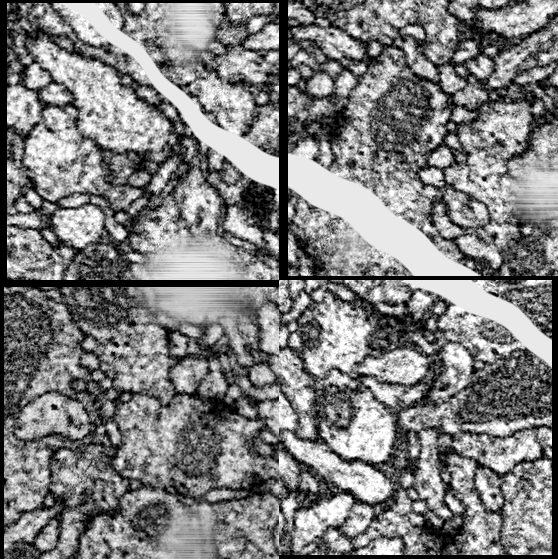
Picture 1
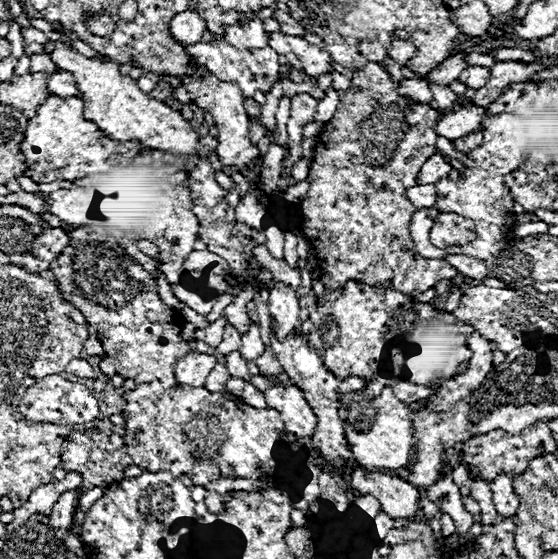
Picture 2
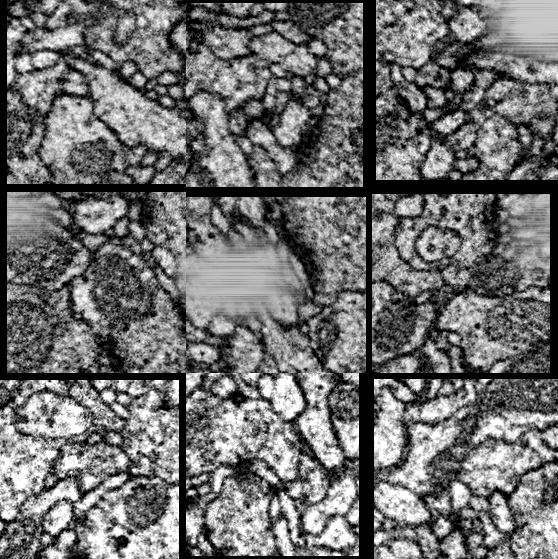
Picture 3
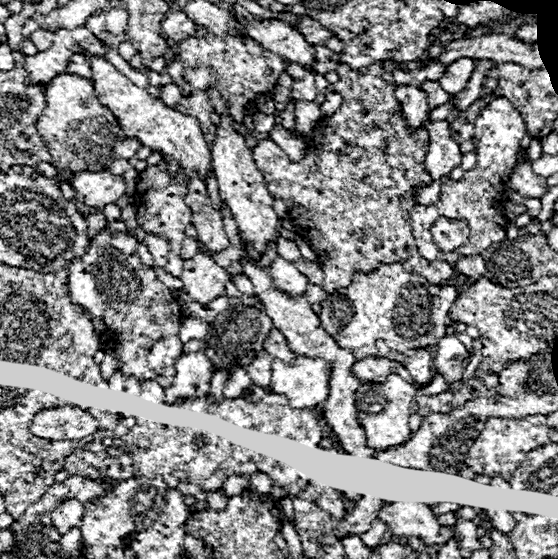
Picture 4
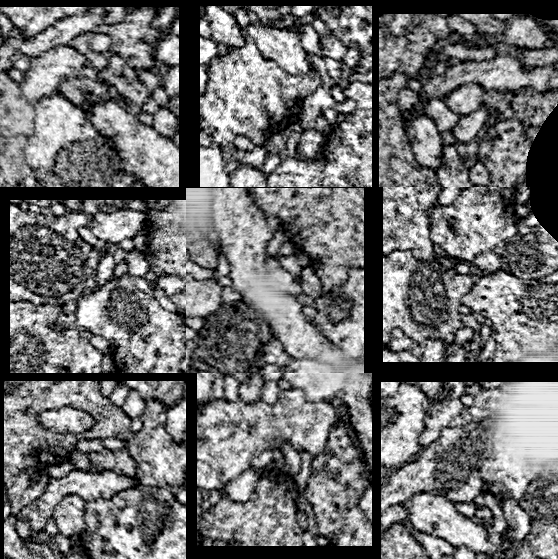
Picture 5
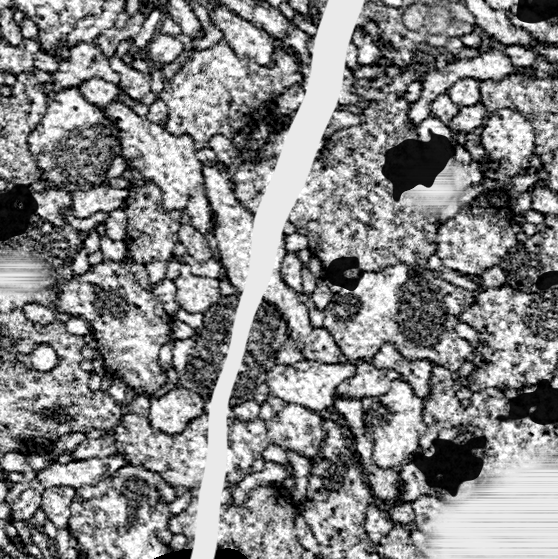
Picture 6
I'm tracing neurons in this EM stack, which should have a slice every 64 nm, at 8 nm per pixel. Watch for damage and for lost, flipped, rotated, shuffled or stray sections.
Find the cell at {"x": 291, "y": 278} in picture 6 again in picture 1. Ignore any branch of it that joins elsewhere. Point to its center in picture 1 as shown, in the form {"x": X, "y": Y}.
{"x": 275, "y": 330}

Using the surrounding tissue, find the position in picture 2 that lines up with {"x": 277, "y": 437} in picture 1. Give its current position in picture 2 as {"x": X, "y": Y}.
{"x": 285, "y": 430}

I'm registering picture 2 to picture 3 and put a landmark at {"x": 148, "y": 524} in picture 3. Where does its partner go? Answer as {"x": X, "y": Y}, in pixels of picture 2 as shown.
{"x": 153, "y": 521}

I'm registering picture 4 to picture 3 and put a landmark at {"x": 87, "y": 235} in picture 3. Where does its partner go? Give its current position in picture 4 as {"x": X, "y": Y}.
{"x": 82, "y": 210}

